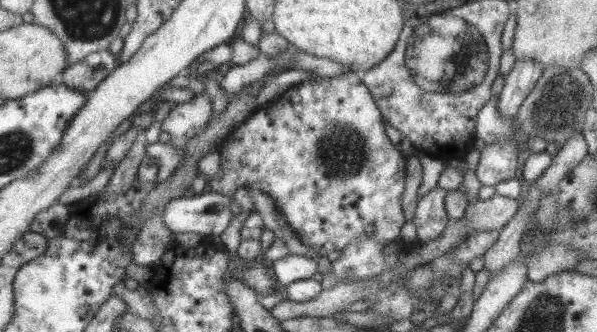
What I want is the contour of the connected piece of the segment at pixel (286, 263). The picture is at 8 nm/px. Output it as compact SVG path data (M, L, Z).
M292 254L282 256L282 258L272 261L275 282L278 282L280 289L283 291L286 285L295 280L311 278L312 274L316 274L318 270L316 262L317 257L306 258Z

